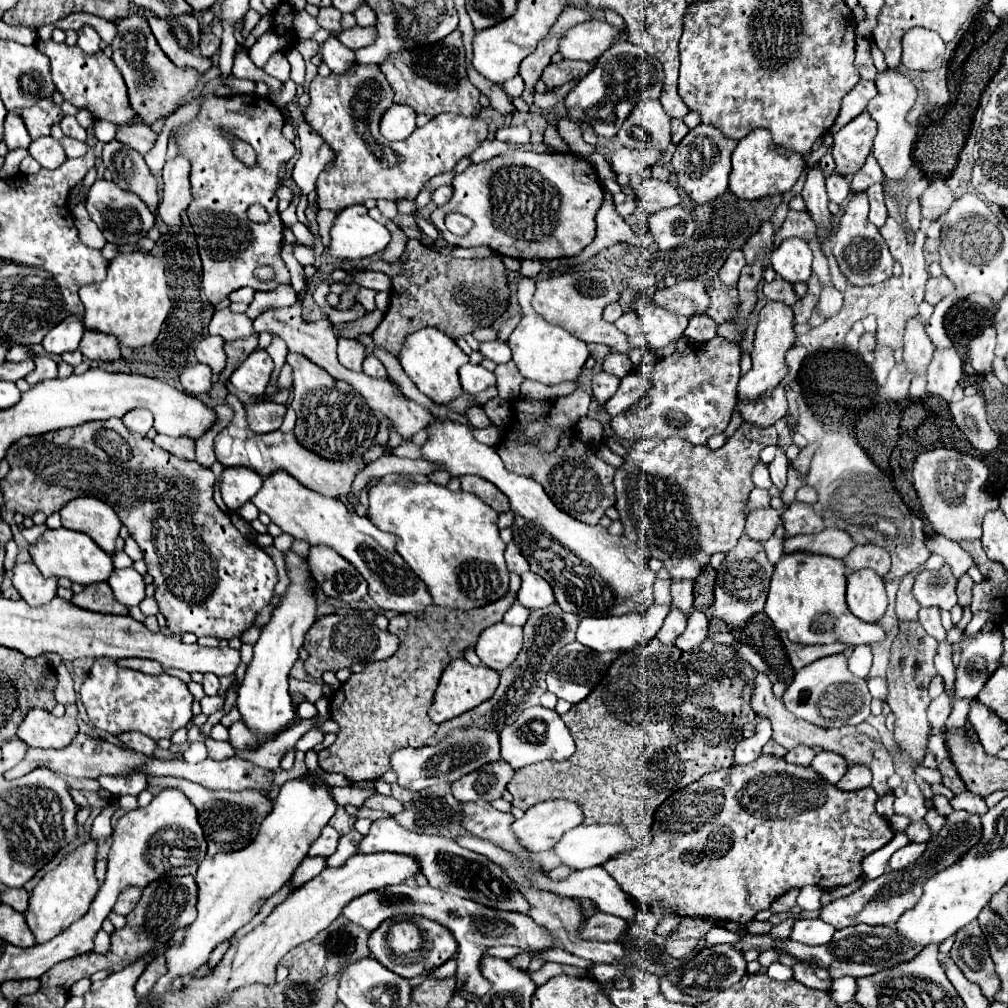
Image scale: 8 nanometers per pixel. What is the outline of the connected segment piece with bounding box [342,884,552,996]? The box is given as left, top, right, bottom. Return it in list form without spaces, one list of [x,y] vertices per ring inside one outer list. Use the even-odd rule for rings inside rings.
[[[400,884],[400,886],[388,886],[386,890],[368,892],[360,898],[354,898],[348,906],[344,906],[342,914],[350,922],[360,924],[370,932],[376,930],[376,926],[380,926],[382,920],[396,918],[396,916],[406,916],[406,918],[424,916],[424,918],[440,922],[442,926],[446,926],[454,934],[454,938],[458,942],[458,956],[462,956],[462,958],[456,958],[456,962],[458,962],[456,988],[474,992],[476,996],[484,996],[490,990],[490,982],[482,978],[480,968],[478,968],[480,956],[484,954],[486,948],[508,944],[508,946],[516,946],[520,950],[526,950],[528,954],[536,954],[536,952],[544,952],[544,950],[552,948],[552,938],[548,938],[548,930],[538,926],[528,914],[492,910],[492,908],[476,904],[472,900],[458,898],[454,894],[436,890],[432,886],[410,888],[408,884]]]

